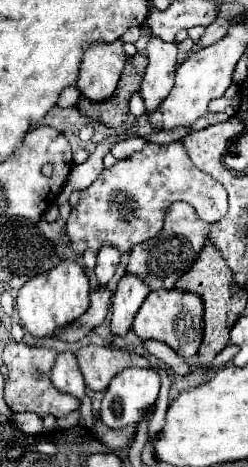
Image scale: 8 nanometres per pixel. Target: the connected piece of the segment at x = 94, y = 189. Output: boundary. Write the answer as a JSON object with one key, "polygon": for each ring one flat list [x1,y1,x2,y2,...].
{"polygon":[[147,141,141,151,119,159,111,169,103,169,97,181,81,191,79,205,67,221,69,247,77,255,83,255,87,249,97,253,101,247,115,247,125,255,161,231,165,213,175,201,191,203,207,223,225,217,229,207,223,185,193,165,179,141,163,147]]}

